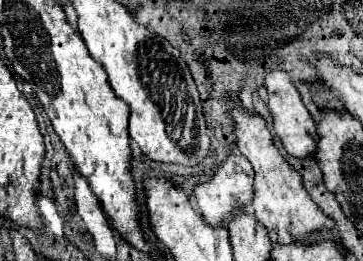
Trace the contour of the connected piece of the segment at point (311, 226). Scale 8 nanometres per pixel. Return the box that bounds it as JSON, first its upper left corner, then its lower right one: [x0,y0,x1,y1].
[229,99,335,243]

